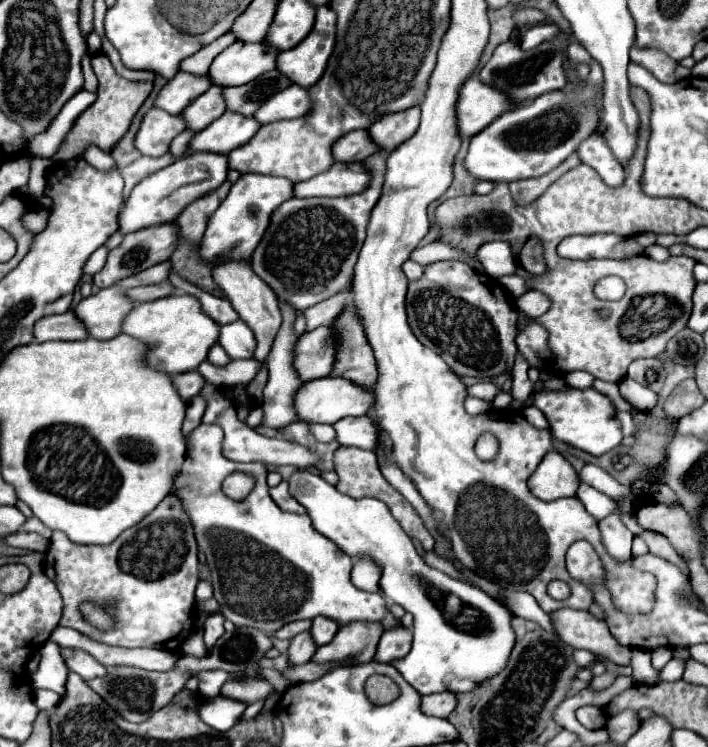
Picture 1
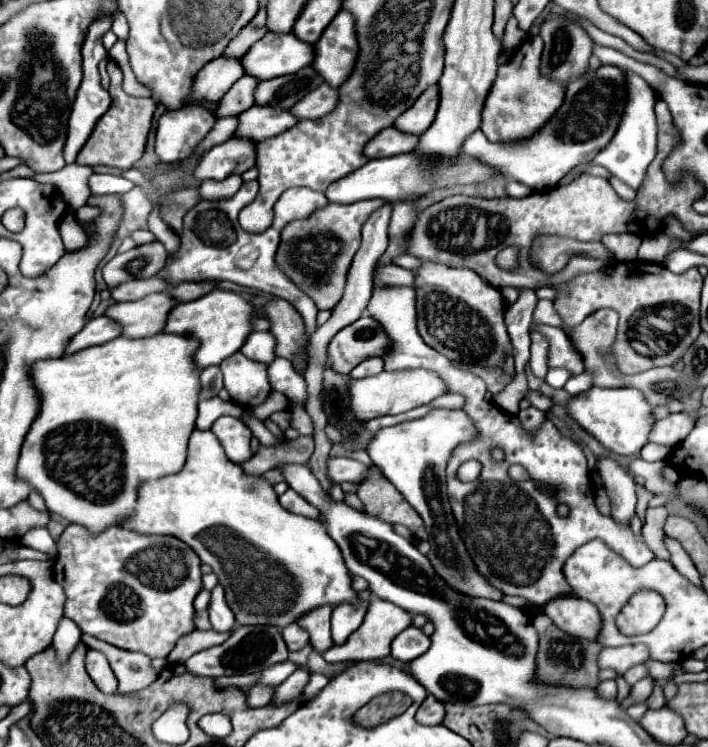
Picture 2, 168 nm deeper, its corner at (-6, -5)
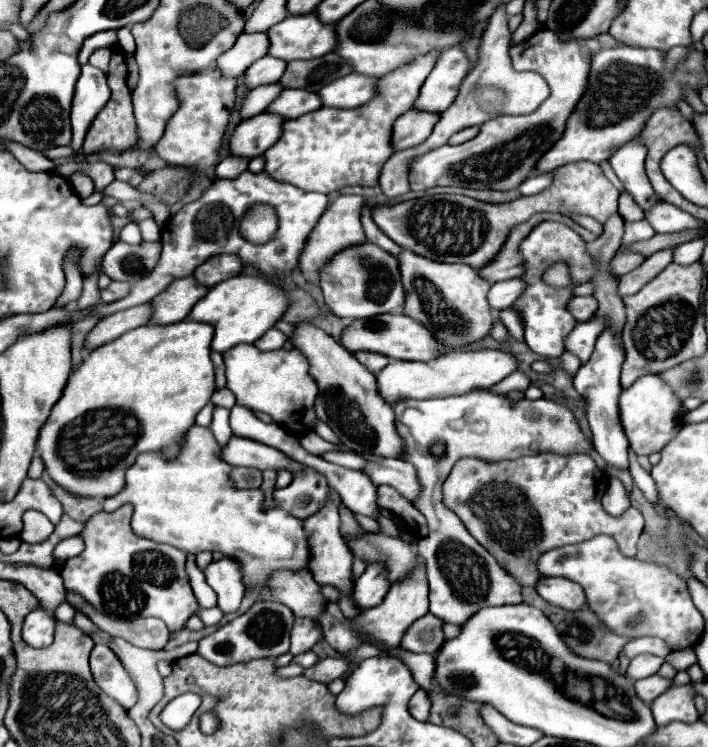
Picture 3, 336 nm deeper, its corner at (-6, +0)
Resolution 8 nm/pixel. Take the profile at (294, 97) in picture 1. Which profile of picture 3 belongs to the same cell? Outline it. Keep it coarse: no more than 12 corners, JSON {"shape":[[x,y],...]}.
{"shape":[[347,74],[319,94],[323,106],[357,108],[375,78]]}

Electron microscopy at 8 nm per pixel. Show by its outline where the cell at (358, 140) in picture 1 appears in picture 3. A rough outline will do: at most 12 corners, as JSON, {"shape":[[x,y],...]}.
{"shape":[[405,112],[393,124],[393,150],[423,144],[441,116]]}

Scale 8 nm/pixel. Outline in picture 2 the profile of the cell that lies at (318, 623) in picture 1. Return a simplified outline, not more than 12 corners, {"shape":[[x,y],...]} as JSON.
{"shape":[[369,589],[361,591],[361,605],[337,605],[331,633],[337,645],[363,623]]}

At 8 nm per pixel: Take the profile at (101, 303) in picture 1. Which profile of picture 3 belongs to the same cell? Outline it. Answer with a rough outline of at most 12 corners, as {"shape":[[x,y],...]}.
{"shape":[[193,276],[175,280],[151,304],[149,324],[187,318],[207,294]]}

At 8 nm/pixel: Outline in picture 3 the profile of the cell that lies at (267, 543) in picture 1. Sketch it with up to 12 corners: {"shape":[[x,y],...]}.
{"shape":[[209,428],[141,454],[105,512],[189,554],[221,552],[269,598],[309,564],[303,522],[239,490]]}

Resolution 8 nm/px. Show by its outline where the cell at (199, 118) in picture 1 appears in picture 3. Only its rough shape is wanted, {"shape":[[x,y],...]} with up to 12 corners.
{"shape":[[263,56],[243,74],[247,90],[275,84],[285,62]]}

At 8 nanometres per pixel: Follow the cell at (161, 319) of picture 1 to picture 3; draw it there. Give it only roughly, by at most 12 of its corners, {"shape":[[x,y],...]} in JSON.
{"shape":[[271,280],[213,286],[187,320],[215,328],[213,352],[253,344],[287,300]]}

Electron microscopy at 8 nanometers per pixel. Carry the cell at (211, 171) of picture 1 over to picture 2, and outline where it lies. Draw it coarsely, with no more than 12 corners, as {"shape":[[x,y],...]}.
{"shape":[[231,137],[207,151],[195,177],[225,179],[255,165],[255,141]]}

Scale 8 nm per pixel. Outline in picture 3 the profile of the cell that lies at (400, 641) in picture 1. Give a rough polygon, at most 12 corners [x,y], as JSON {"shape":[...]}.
{"shape":[[427,614],[401,640],[407,652],[435,654],[445,640],[441,620]]}

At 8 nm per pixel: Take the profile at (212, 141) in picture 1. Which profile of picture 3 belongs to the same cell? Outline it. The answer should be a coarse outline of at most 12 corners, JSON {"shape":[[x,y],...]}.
{"shape":[[283,90],[265,112],[283,120],[321,108],[317,94]]}

